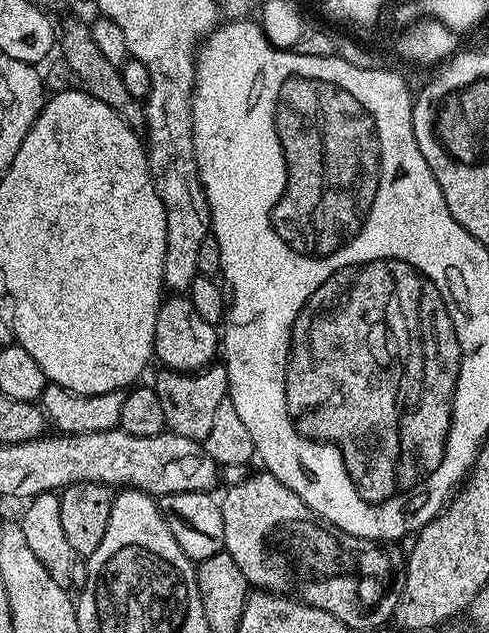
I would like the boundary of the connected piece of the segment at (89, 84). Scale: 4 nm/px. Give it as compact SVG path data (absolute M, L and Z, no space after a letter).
M77 18L66 20L65 27L60 27L59 30L59 54L78 76L80 89L86 94L95 96L95 100L103 100L103 104L112 108L133 130L144 131L145 108L142 99L131 96L131 92L127 92L120 69L113 66L111 60L107 60L107 56L103 56L99 44L95 44L93 31L88 21L80 22Z

